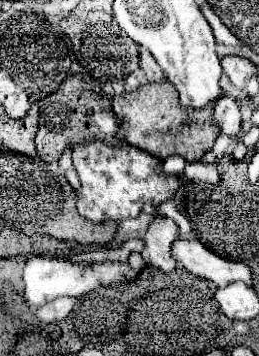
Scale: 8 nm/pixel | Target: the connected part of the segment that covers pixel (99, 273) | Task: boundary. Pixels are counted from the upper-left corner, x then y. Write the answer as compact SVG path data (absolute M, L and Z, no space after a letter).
M30 257L26 261L22 295L24 295L24 301L28 307L42 307L60 295L82 297L82 293L88 293L88 291L96 289L98 285L118 285L118 283L124 283L134 277L136 277L136 273L126 263L92 263L88 267L74 267L62 259Z

